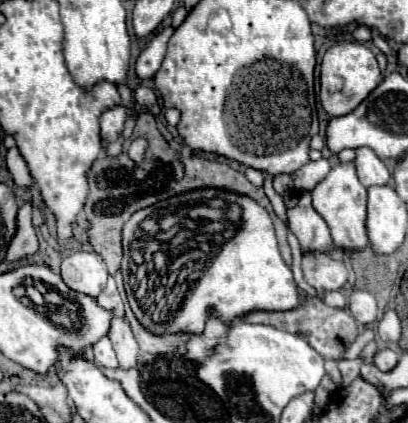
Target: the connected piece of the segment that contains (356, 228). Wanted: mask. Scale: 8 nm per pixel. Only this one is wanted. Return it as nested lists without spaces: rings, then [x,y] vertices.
[[[338,163],[326,179],[312,189],[312,205],[328,223],[334,245],[344,253],[360,253],[370,247],[366,231],[366,189],[358,181],[352,163]]]

